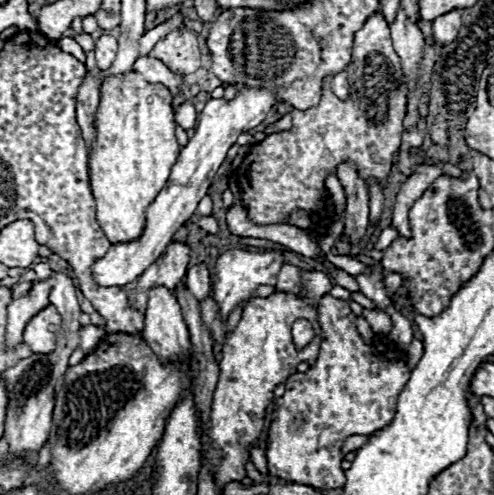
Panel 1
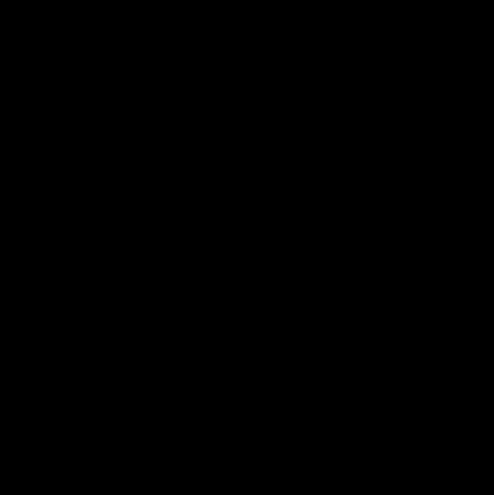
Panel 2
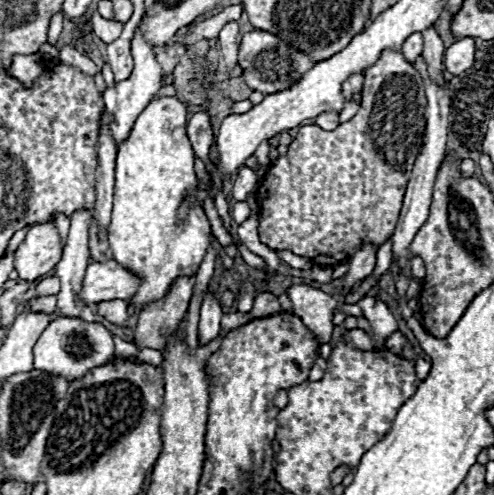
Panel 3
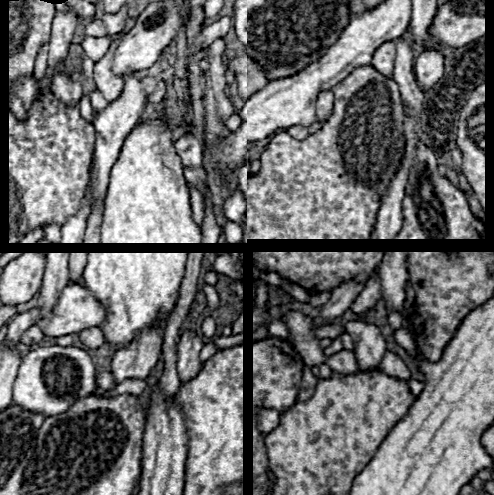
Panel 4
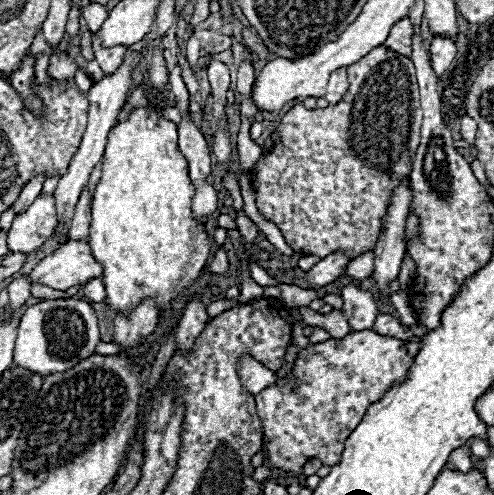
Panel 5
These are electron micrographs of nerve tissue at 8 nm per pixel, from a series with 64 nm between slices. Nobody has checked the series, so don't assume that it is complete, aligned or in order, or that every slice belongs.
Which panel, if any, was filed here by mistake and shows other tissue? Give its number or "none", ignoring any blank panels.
none

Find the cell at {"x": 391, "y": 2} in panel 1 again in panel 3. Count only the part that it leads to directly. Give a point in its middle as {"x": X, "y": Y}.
{"x": 413, "y": 47}

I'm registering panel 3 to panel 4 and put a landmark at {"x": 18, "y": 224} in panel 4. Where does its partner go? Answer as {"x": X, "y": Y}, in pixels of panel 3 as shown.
{"x": 28, "y": 205}

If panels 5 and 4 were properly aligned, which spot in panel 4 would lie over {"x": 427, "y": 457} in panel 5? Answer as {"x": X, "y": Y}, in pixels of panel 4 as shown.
{"x": 438, "y": 494}

